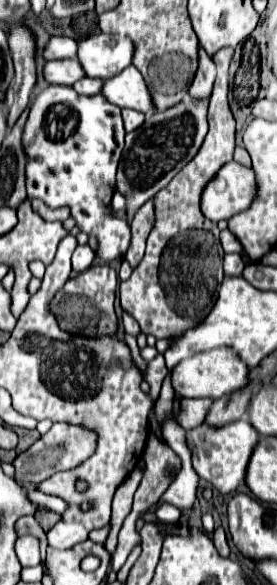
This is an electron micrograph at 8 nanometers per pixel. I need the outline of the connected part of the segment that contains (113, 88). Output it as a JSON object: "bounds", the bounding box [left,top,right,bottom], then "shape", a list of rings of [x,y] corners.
{"bounds":[100,65,154,113],"shape":[[[130,65],[126,71],[120,71],[118,75],[104,79],[102,91],[100,91],[110,103],[118,107],[136,109],[140,113],[154,113],[154,103],[150,99],[150,93],[146,89],[146,83],[140,75],[140,71]]]}

